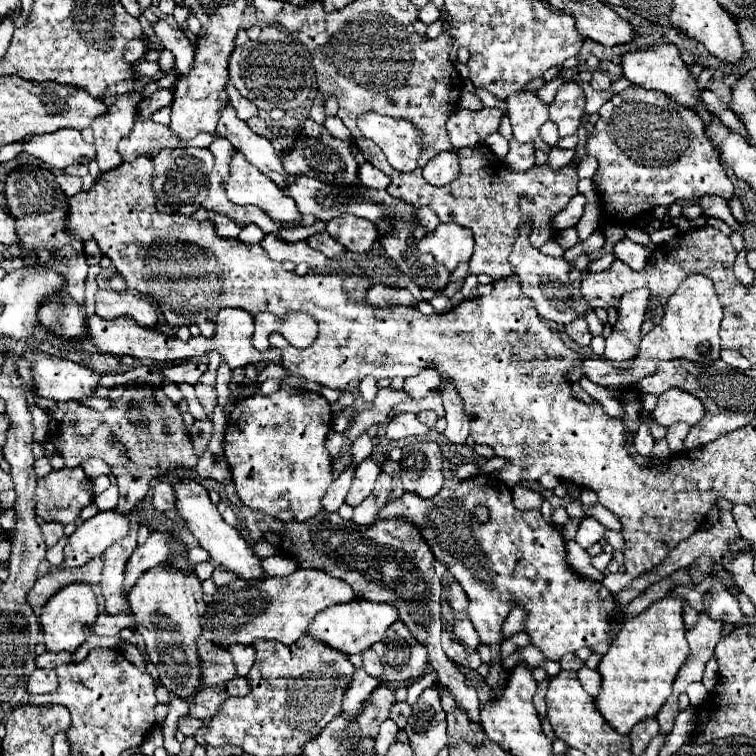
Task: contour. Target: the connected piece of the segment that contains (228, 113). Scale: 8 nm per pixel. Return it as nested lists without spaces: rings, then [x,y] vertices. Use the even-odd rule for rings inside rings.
[[[232,107],[224,109],[214,135],[228,139],[236,149],[240,149],[248,157],[248,161],[252,161],[280,189],[286,189],[288,173],[286,173],[280,157],[276,155],[276,149],[268,139],[252,133],[250,127],[236,117],[236,111]]]

